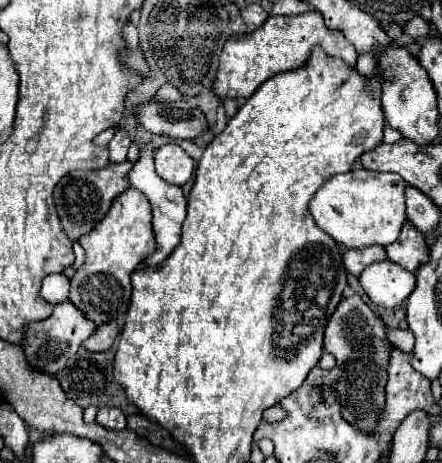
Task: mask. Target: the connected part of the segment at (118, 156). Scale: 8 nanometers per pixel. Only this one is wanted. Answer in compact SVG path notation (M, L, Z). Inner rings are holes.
M117 131L115 137L109 143L109 161L111 163L121 163L127 159L127 151L129 151L131 139L125 131Z

